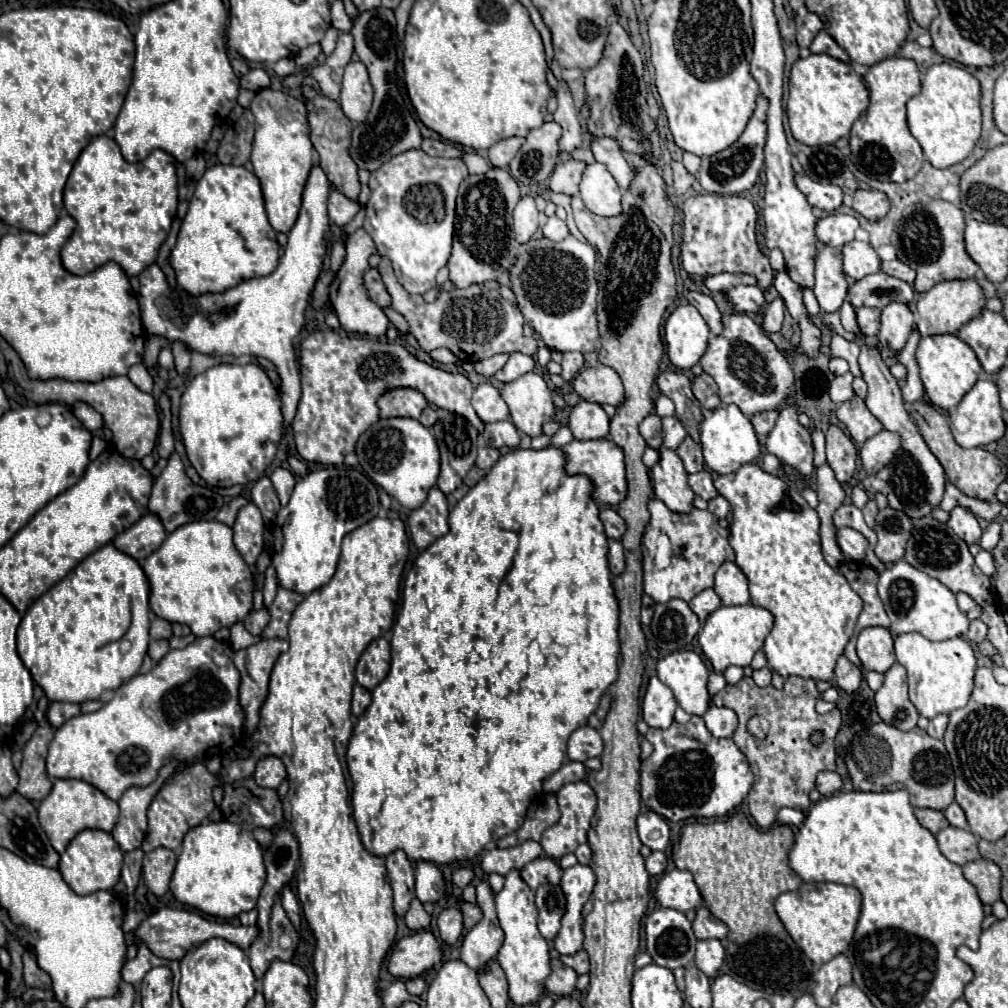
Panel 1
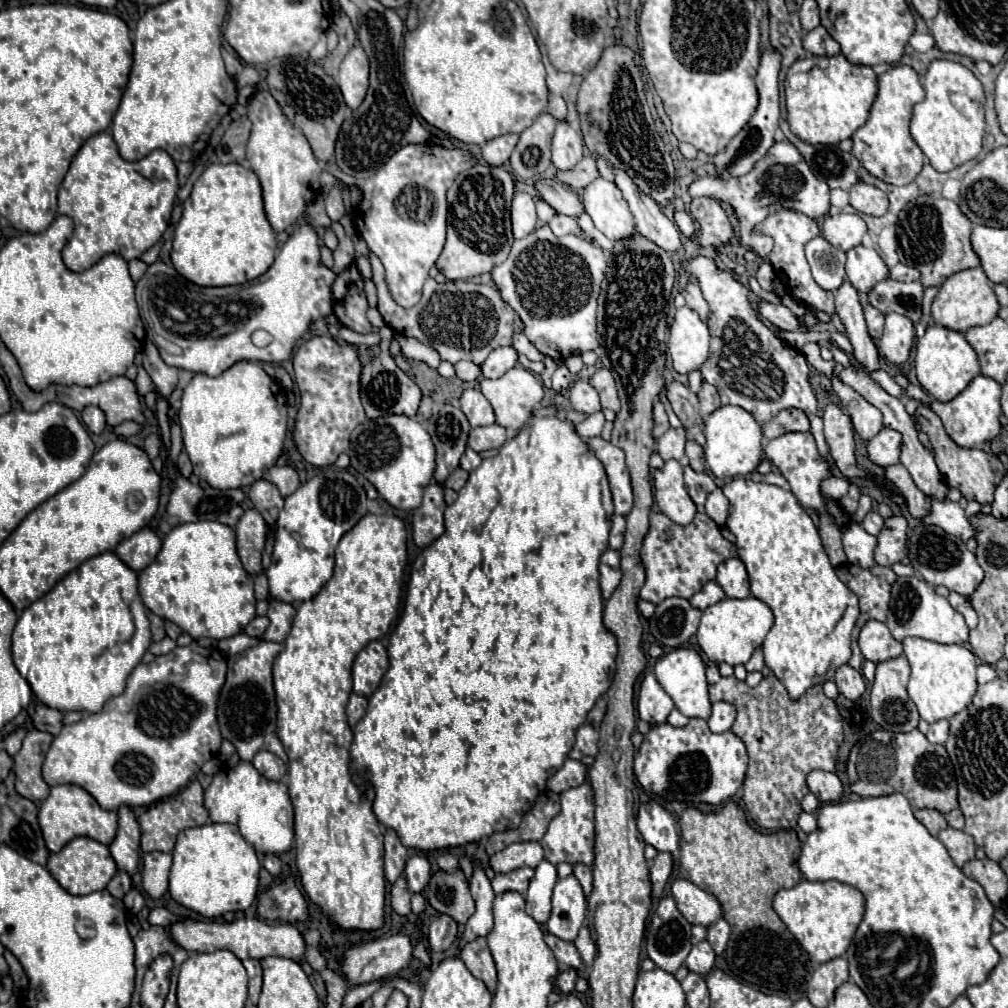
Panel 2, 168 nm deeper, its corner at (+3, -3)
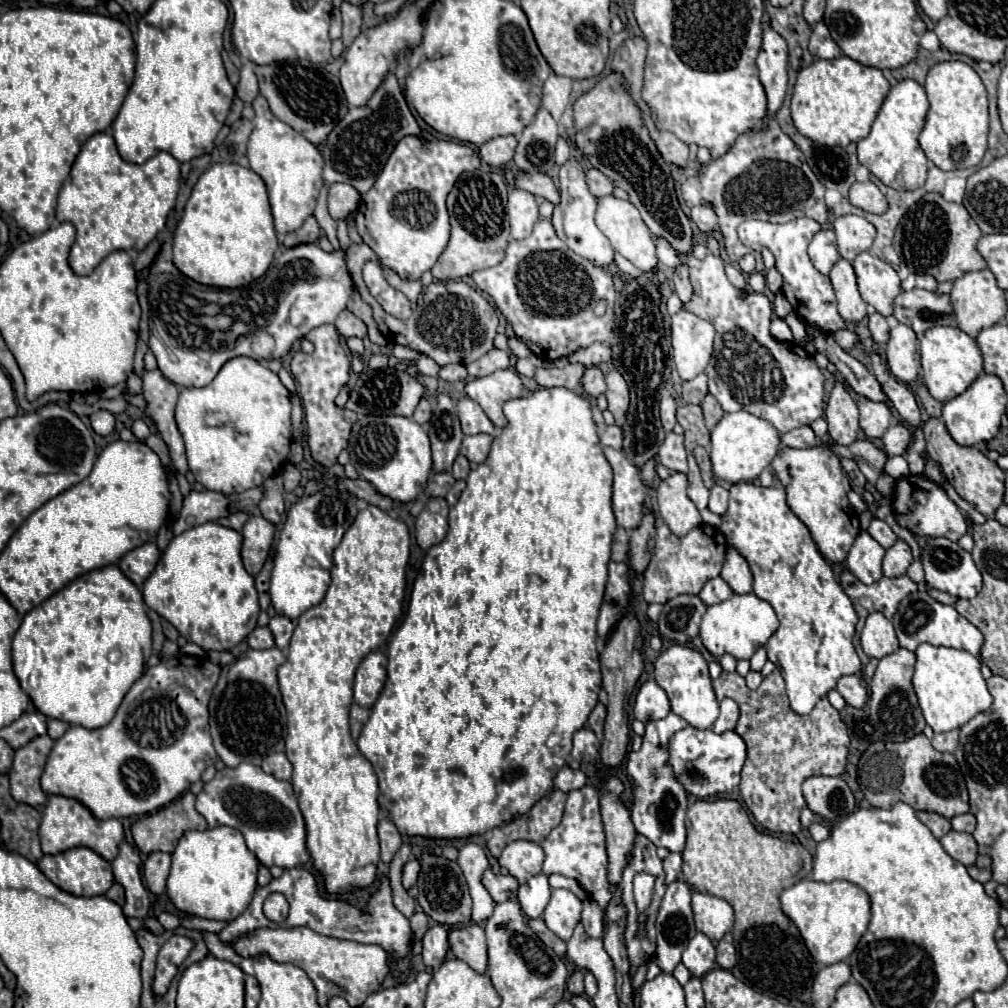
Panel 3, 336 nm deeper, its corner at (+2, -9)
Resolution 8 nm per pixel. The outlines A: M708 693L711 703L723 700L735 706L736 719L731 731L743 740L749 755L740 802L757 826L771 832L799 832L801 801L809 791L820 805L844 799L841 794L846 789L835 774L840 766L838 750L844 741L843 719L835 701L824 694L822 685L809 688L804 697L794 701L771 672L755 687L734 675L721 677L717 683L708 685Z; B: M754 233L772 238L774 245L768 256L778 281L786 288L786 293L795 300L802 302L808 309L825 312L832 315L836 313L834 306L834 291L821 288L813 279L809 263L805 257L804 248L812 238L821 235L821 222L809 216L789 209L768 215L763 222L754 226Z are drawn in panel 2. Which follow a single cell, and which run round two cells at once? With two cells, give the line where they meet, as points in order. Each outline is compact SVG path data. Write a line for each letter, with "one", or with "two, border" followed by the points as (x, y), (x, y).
A: two, border (834, 773), (825, 769), (813, 769), (805, 778), (809, 790)
B: one

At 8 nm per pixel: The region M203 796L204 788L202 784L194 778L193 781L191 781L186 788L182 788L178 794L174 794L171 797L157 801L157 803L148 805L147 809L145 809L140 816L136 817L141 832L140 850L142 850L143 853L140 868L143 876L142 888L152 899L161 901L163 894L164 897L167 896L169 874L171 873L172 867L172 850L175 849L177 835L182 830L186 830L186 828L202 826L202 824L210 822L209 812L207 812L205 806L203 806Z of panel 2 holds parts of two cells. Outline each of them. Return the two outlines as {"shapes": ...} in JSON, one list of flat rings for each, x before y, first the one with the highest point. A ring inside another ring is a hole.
{"shapes":[[[194,778,178,794,148,805,147,809,140,816,136,817,141,832,140,850,142,850,142,853,153,851,172,853,172,850,175,849,177,835,182,830,202,826,202,824,210,822,209,812,203,806,203,796,204,788]],[[148,852,141,857,142,888,152,899,161,901,161,896,167,896,169,874,172,867,172,853,166,852]]]}

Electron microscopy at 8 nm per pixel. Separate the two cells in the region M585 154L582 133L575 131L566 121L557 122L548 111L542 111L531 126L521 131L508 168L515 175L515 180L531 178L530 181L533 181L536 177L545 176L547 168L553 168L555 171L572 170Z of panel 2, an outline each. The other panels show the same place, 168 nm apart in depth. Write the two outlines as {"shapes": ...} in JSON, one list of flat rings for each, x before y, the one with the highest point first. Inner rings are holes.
{"shapes":[[[542,111,529,127,521,131,517,146,510,157,509,170,519,178,545,176,547,168,552,168,552,138,556,129,556,119,548,111]],[[558,121,551,150,553,170,572,170,586,154,582,133,575,131,566,121]]]}

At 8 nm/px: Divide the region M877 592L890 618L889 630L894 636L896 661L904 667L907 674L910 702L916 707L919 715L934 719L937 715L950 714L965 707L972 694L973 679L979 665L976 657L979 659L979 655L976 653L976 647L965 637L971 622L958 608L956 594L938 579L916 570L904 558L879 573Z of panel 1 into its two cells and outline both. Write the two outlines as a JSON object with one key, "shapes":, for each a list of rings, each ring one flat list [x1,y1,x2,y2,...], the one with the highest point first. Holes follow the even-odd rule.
{"shapes":[[[904,558,879,573,877,592,890,618,889,630,894,637,918,632,930,641,945,641,954,637,965,637,968,631,971,622,958,608,956,594,938,579,916,570]],[[918,632,904,633,893,638,896,661,907,674,910,702,919,715,934,719,937,715,950,714,965,707,973,690,973,679,979,661,976,647,966,637,945,641,930,641]]]}

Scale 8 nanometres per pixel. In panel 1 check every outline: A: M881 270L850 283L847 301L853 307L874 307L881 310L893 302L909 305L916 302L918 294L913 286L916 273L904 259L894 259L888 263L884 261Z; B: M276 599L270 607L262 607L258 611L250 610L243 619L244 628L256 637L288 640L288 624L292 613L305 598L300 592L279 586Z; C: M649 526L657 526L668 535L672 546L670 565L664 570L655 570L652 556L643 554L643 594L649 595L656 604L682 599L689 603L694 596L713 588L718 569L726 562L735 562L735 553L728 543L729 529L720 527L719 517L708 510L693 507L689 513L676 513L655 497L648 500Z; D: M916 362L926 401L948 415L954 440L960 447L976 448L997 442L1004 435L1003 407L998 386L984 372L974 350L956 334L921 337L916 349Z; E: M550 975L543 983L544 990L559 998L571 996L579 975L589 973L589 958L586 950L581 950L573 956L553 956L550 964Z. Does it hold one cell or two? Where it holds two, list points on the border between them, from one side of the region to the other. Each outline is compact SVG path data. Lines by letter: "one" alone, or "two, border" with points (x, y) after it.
A: two, border (882, 271), (897, 277), (912, 284)
B: two, border (267, 607), (266, 610), (270, 618), (260, 636)
C: one
D: two, border (982, 375), (957, 404), (946, 413)
E: two, border (557, 957), (568, 966), (578, 975)

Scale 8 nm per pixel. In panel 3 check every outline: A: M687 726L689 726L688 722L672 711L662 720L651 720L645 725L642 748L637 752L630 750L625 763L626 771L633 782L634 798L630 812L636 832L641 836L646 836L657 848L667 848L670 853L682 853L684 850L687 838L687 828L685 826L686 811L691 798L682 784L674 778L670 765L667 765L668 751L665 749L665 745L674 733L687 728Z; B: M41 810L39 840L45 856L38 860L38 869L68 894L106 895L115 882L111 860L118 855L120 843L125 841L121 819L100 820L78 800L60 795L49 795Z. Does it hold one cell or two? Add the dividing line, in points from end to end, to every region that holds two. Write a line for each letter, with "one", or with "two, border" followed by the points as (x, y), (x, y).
A: one
B: two, border (45, 855), (53, 855), (80, 845), (90, 847), (110, 862)

